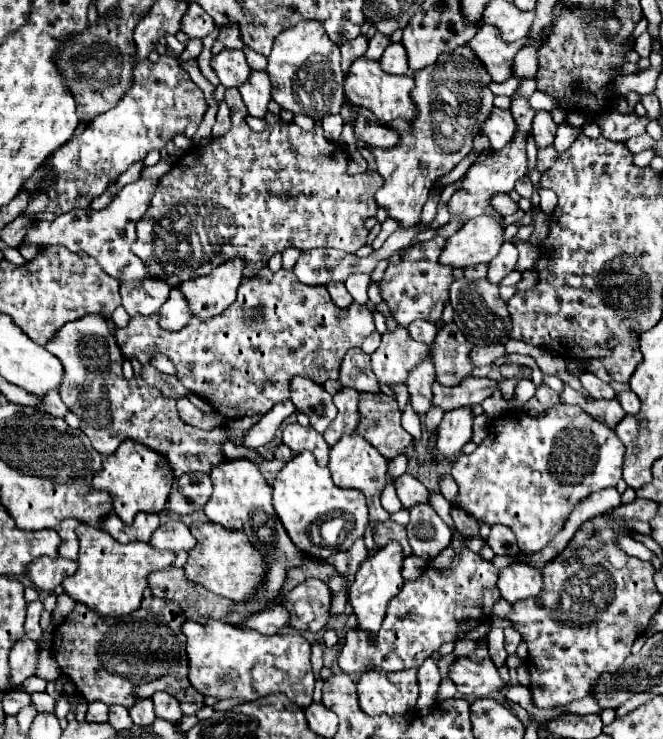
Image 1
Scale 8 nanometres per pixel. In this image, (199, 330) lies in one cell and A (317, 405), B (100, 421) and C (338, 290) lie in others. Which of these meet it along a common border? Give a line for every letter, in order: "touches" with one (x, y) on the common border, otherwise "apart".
A: touches (303, 377)
B: touches (119, 347)
C: touches (331, 298)

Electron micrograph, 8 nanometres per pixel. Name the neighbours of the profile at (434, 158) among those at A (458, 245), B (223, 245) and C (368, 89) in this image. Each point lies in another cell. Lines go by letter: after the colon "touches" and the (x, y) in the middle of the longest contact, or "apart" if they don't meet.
A: apart
B: touches (378, 188)
C: touches (412, 102)

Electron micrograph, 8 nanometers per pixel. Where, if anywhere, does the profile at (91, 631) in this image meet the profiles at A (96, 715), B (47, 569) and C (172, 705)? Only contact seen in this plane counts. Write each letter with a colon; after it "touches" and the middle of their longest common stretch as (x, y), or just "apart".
A: touches (99, 701)
B: apart
C: touches (168, 694)

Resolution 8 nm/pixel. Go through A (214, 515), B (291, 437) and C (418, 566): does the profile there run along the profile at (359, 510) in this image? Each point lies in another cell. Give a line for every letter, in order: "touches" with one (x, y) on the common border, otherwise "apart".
A: touches (283, 524)
B: touches (316, 461)
C: apart

